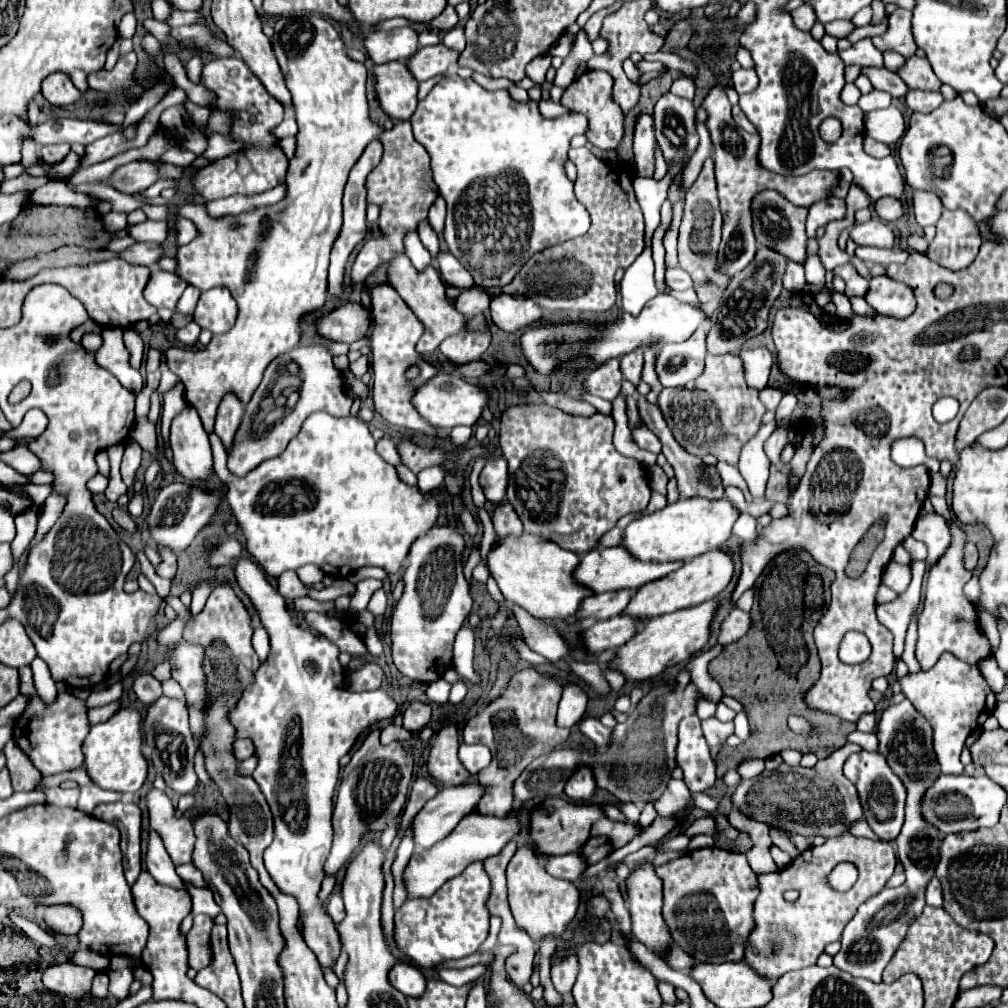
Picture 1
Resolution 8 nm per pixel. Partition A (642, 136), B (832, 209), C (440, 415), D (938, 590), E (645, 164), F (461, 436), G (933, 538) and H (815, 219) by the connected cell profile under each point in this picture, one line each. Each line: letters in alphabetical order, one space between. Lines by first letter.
A E
B H
C
D
F
G

